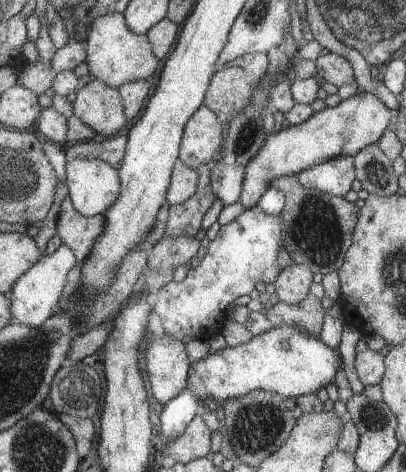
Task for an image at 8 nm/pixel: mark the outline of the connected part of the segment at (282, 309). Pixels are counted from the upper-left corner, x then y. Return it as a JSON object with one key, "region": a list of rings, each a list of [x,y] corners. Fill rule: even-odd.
{"region":[[[311,294],[299,304],[288,305],[280,301],[270,310],[266,310],[265,314],[273,328],[300,326],[311,336],[320,337],[327,310],[324,310],[320,299]]]}

